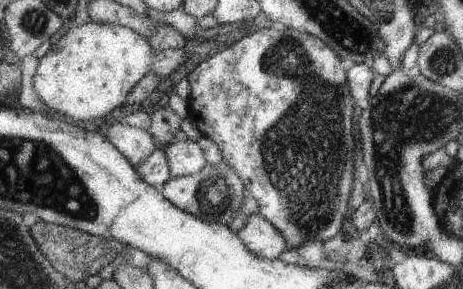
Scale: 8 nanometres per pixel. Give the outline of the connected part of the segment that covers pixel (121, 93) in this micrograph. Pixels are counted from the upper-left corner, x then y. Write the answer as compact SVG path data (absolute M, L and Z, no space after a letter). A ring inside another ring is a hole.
M90 20L87 24L70 29L55 44L45 49L45 55L36 67L33 87L44 105L74 120L104 118L116 108L124 107L131 91L148 74L155 73L166 78L175 73L186 62L186 57L190 57L190 55L184 55L184 52L188 52L188 48L156 50L149 42L149 38L136 30Z

